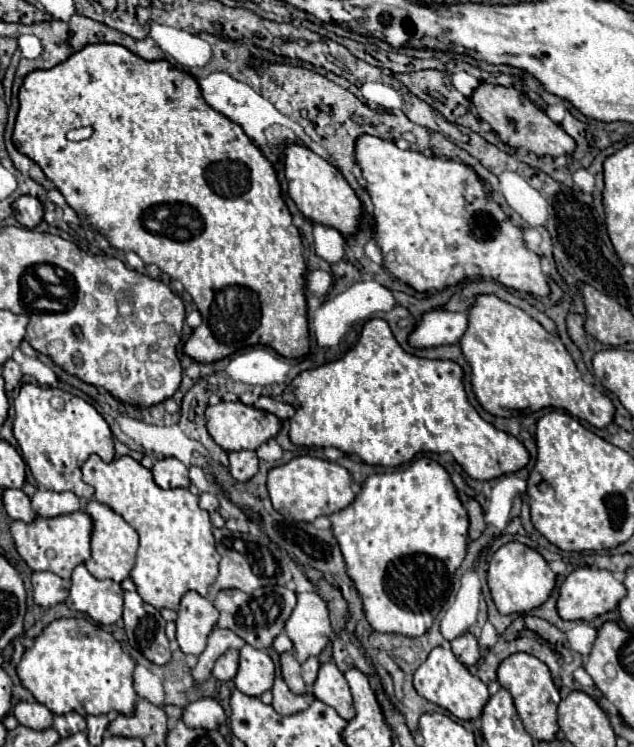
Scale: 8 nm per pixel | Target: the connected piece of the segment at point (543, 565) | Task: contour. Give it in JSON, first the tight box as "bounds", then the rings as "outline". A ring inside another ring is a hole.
{"bounds":[488,541,556,615],"outline":[[[512,541],[512,543],[502,545],[492,555],[490,565],[488,565],[488,587],[500,613],[504,615],[528,613],[540,607],[550,597],[550,593],[556,587],[556,575],[552,573],[546,559],[538,551]]]}

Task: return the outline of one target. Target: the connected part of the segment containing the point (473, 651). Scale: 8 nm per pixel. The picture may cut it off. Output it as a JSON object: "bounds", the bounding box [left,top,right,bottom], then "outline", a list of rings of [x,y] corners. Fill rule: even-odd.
{"bounds":[452,633,480,665],"outline":[[[464,633],[460,637],[456,637],[452,643],[452,651],[458,657],[458,661],[462,661],[464,665],[476,665],[480,659],[480,649],[478,649],[478,641],[472,633]]]}

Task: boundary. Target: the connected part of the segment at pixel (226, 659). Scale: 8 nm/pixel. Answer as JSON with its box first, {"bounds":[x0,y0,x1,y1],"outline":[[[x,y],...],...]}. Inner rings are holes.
{"bounds":[212,649,238,681],"outline":[[[230,649],[222,657],[218,657],[218,661],[212,669],[212,675],[218,681],[230,681],[234,677],[234,673],[238,673],[238,651]]]}

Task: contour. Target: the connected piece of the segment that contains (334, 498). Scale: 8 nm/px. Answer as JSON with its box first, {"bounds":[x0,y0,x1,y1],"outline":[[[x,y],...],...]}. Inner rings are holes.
{"bounds":[268,457,352,521],"outline":[[[294,457],[292,461],[268,471],[268,493],[274,509],[294,521],[314,521],[320,515],[332,515],[352,503],[348,471],[332,461],[318,457]]]}

